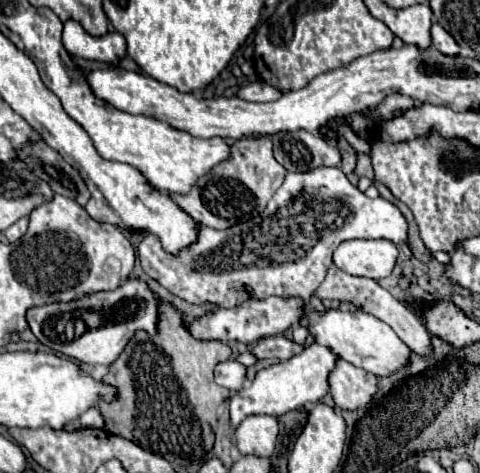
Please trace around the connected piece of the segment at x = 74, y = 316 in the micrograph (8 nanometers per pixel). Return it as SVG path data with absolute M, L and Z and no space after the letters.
M128 279L114 291L92 293L68 303L32 307L26 313L26 321L36 339L52 351L64 353L66 357L74 357L88 365L110 365L118 359L134 331L144 329L154 335L158 321L158 299L144 281Z

